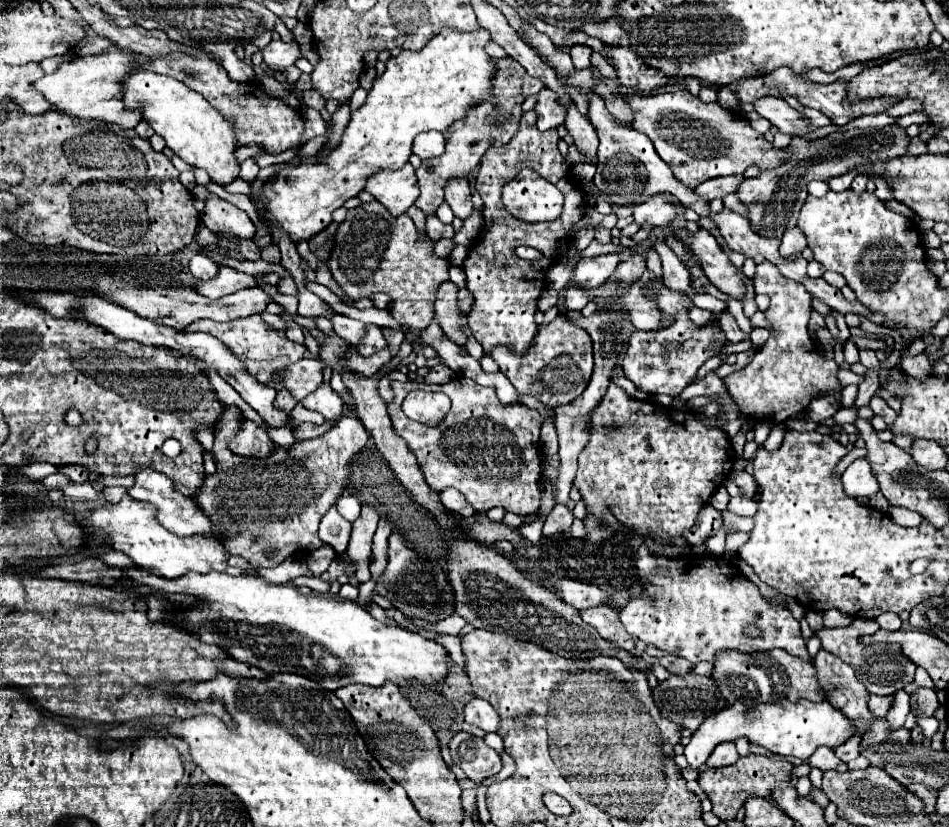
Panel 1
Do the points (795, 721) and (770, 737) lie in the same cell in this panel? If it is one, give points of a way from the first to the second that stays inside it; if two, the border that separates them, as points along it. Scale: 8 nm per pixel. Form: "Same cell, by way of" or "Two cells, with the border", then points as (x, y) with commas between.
Same cell, by way of (782, 729)

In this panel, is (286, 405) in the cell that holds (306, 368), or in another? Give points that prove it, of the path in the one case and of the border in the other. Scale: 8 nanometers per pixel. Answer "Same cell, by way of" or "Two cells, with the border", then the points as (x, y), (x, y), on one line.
Two cells, with the border (274, 382), (276, 384), (281, 384), (283, 387), (286, 387), (289, 390), (289, 393), (293, 396), (293, 399), (299, 402)

